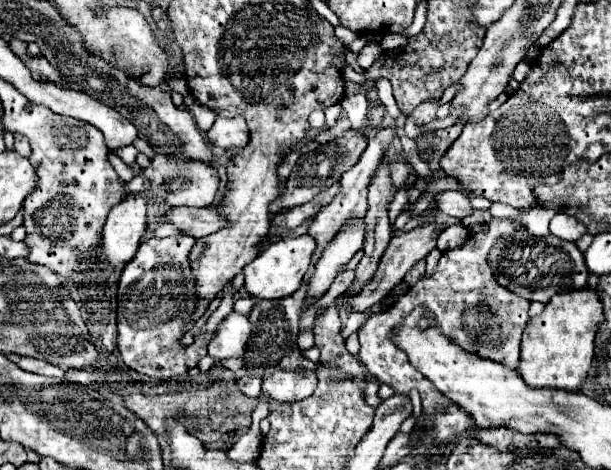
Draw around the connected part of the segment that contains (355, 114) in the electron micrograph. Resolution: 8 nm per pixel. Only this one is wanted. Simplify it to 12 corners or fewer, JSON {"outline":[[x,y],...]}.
{"outline":[[346,94],[346,110],[352,130],[367,123],[368,100],[364,94]]}

